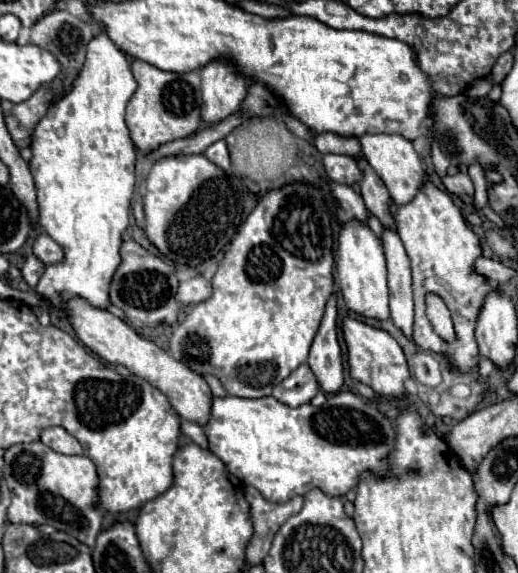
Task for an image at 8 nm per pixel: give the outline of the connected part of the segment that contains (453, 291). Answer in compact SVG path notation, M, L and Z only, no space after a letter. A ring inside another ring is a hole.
M427 179L421 187L419 193L413 197L413 201L405 203L399 207L397 217L397 233L405 245L405 251L411 259L411 271L413 271L413 301L415 301L415 323L413 323L413 341L421 347L421 349L431 349L431 351L441 351L447 353L451 357L453 365L459 365L459 369L471 369L471 365L477 365L477 343L475 343L475 317L479 315L479 301L483 301L483 293L487 293L487 289L495 289L493 283L489 283L487 279L483 279L481 275L477 275L473 271L473 261L477 257L481 257L481 247L479 247L479 239L477 235L465 225L461 211L455 207L455 203L451 201L451 197L441 191L431 179ZM435 293L437 297L441 297L445 301L445 305L451 311L451 319L453 319L453 327L455 327L455 341L447 343L443 341L431 327L427 315L425 315L425 295Z

